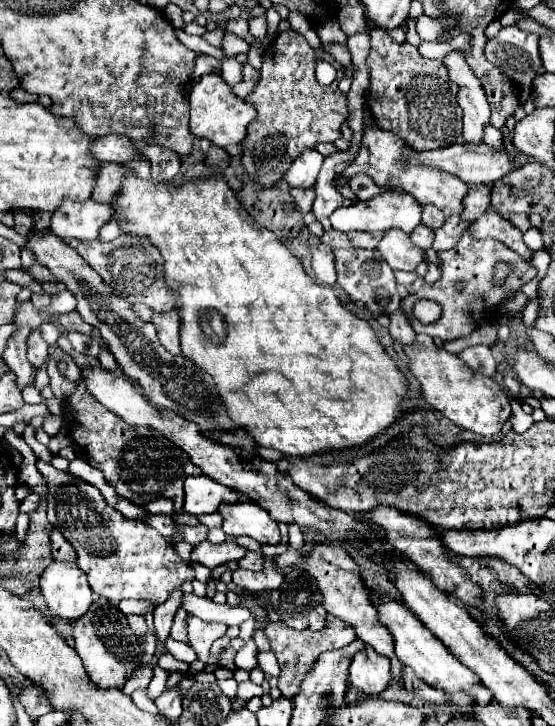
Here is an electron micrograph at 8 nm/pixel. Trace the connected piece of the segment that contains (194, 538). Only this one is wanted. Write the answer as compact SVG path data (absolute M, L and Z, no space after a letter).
M196 525L196 527L184 527L182 533L184 533L184 541L188 543L200 543L204 537L206 537L206 531L208 527L206 525Z

